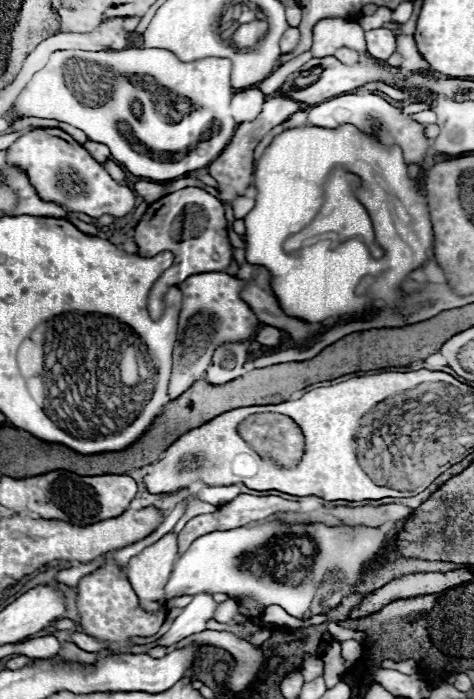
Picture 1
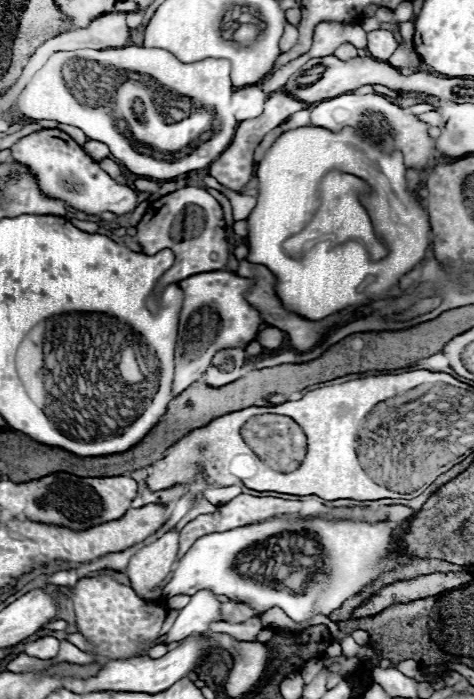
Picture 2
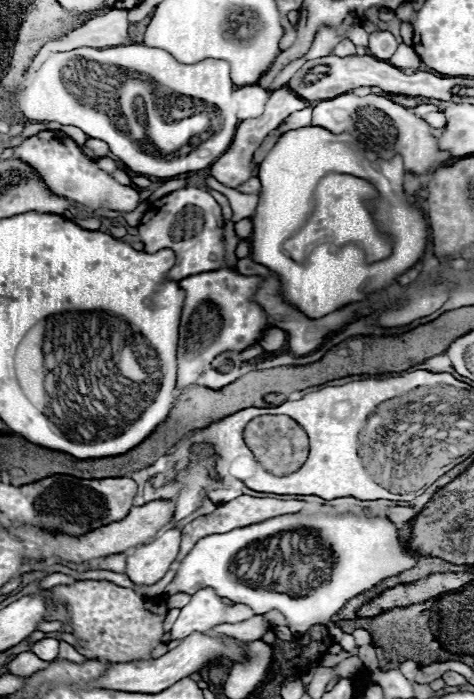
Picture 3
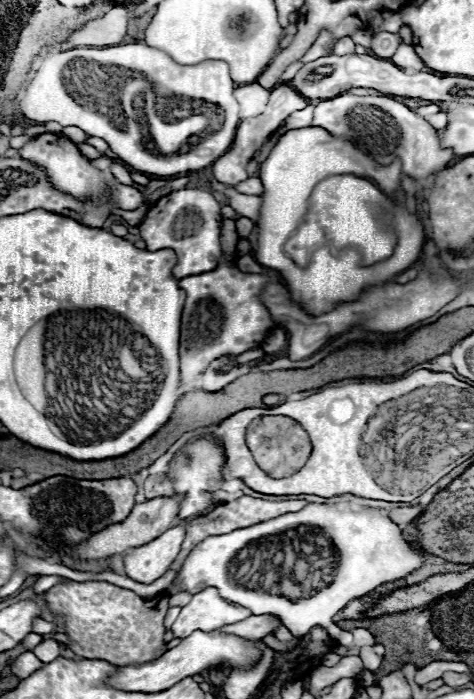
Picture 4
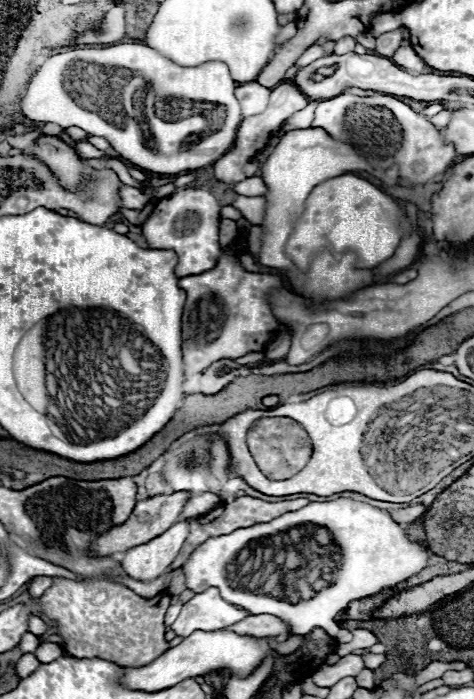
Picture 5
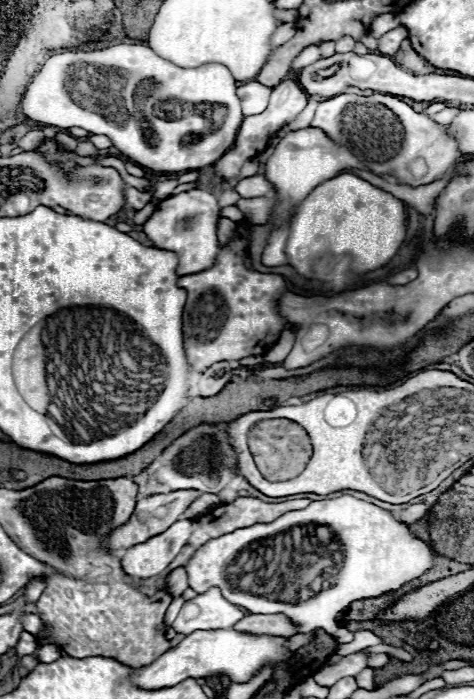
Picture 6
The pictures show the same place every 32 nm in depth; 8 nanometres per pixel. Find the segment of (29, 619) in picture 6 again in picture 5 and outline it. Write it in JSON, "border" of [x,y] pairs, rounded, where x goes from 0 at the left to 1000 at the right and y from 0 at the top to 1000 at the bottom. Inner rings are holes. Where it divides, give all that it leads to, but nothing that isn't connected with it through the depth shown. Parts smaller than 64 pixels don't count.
{"border":[[[68,881],[68,884],[63,884],[63,904],[68,904],[68,907],[89,910],[89,907],[97,907],[97,904],[105,904],[105,901],[110,901],[110,896],[97,893],[89,884],[80,884],[80,881]]]}

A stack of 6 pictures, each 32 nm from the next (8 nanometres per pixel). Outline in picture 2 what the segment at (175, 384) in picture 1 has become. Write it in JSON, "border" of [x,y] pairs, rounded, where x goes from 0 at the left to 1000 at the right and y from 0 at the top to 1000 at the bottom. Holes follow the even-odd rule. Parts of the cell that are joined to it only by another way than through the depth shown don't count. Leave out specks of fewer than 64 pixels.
{"border":[[[473,386],[409,392],[376,406],[388,415],[388,435],[380,446],[376,489],[367,504],[363,567],[388,561],[435,532],[460,498],[519,495],[540,486],[540,478],[557,466],[557,458],[544,452],[540,441],[515,429],[527,406],[536,406],[536,401],[511,401],[506,395]]]}

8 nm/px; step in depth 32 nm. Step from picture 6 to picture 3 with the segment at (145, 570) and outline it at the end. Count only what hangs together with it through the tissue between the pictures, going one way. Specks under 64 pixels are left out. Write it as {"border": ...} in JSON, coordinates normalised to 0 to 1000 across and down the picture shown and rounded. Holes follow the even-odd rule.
{"border":[[[363,755],[346,761],[333,773],[287,784],[270,795],[266,821],[287,838],[321,838],[350,824],[359,807],[371,801],[380,781],[380,758]]]}

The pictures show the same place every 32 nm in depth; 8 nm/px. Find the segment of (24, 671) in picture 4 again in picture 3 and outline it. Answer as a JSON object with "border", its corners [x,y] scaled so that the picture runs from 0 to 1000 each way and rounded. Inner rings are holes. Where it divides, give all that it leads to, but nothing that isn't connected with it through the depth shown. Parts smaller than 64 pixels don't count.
{"border":[[[46,933],[17,950],[17,959],[38,964],[38,967],[59,967],[59,964],[72,964],[80,959],[93,959],[101,950],[105,947],[93,947],[93,944],[84,944],[80,938],[72,938],[63,933]]]}

